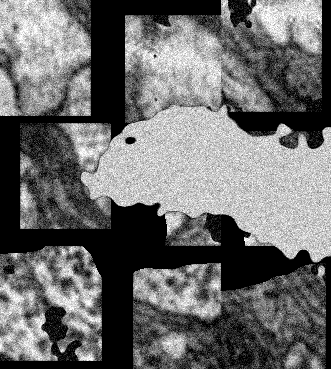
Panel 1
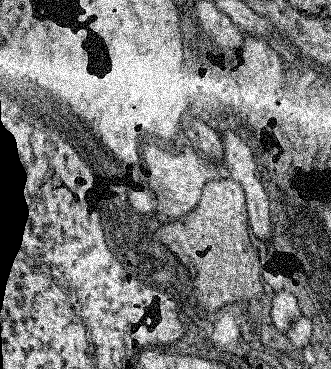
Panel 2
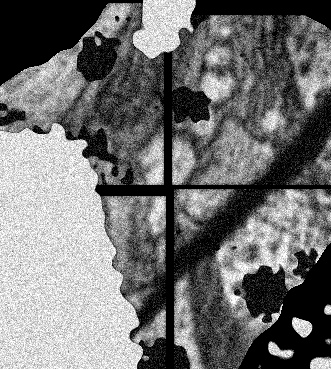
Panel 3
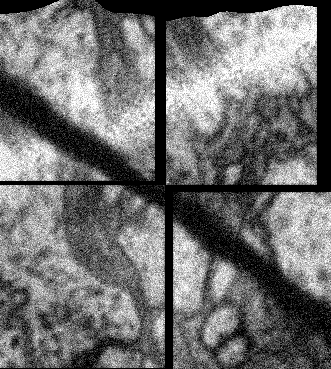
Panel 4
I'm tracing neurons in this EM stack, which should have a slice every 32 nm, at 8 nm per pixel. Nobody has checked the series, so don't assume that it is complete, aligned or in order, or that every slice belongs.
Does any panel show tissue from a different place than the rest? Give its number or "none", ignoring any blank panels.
none

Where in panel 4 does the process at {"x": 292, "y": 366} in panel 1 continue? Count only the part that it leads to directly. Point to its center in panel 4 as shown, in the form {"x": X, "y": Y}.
{"x": 229, "y": 355}

